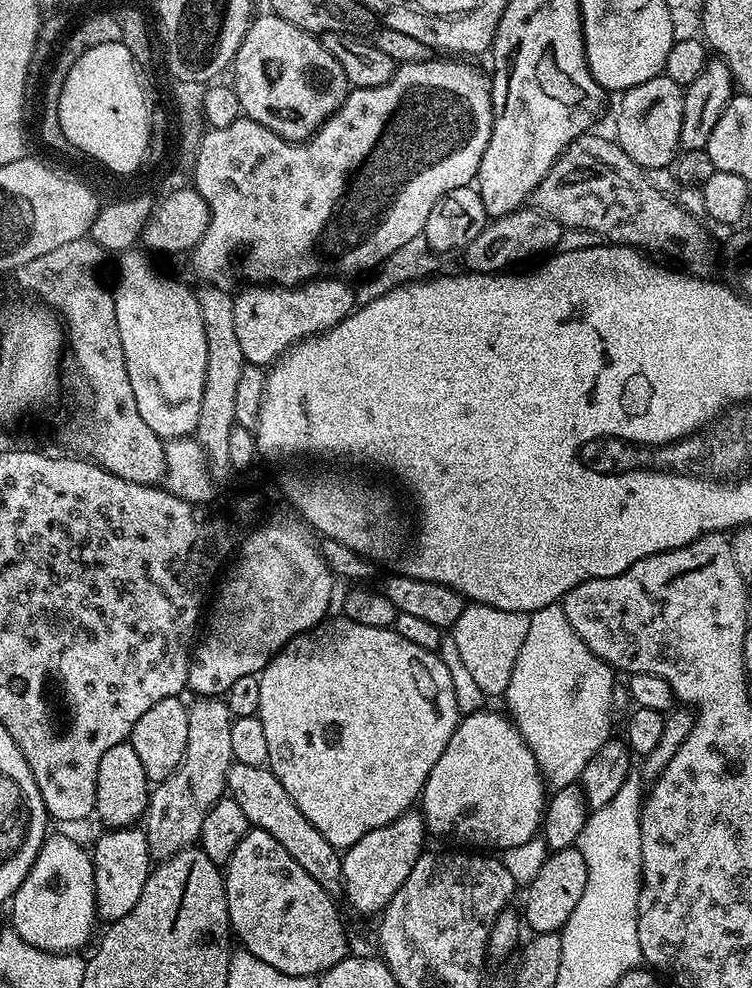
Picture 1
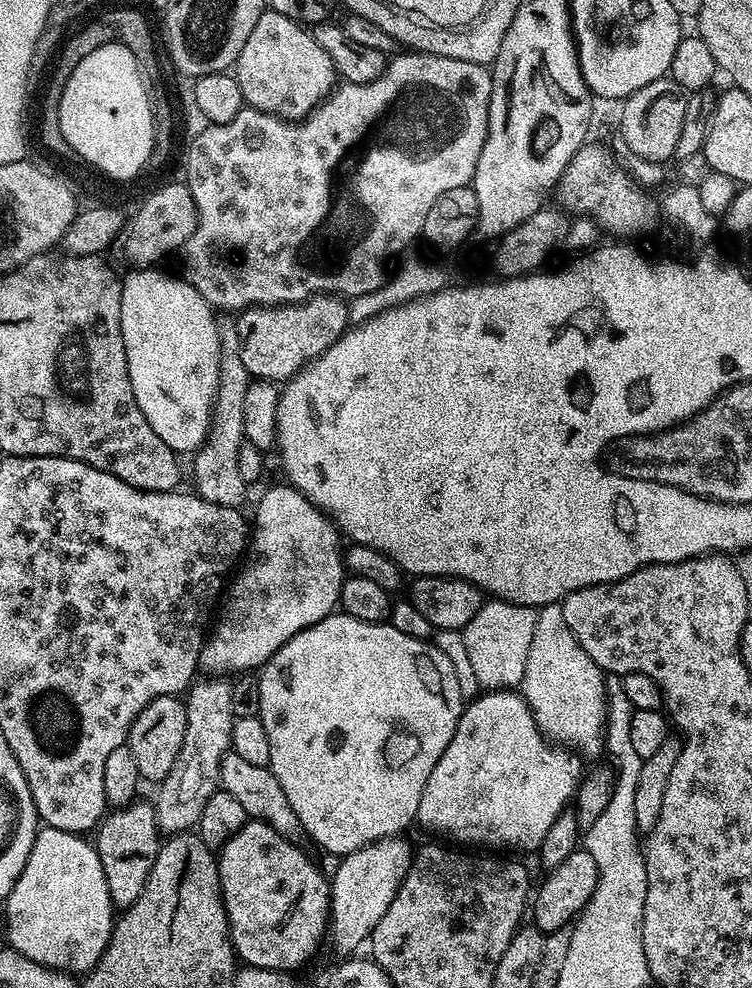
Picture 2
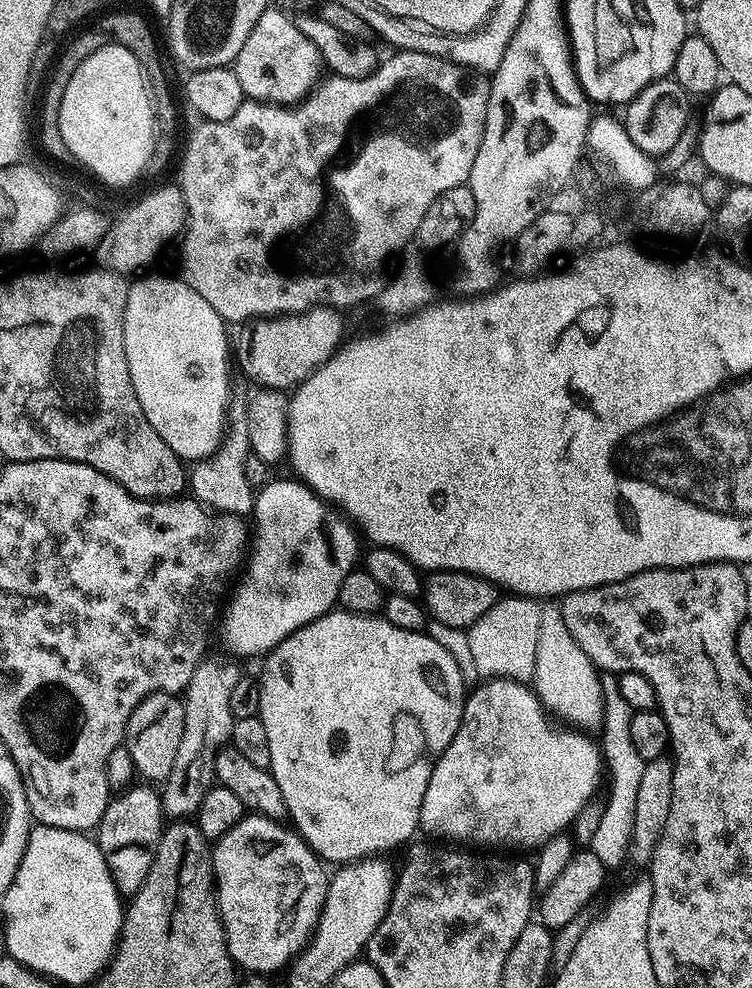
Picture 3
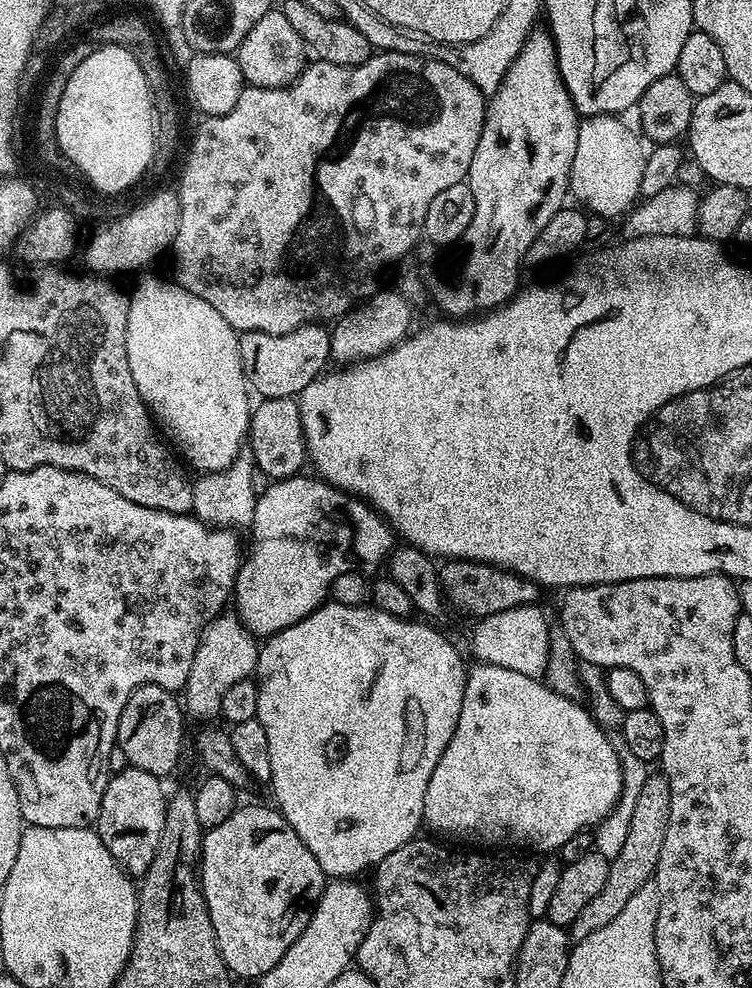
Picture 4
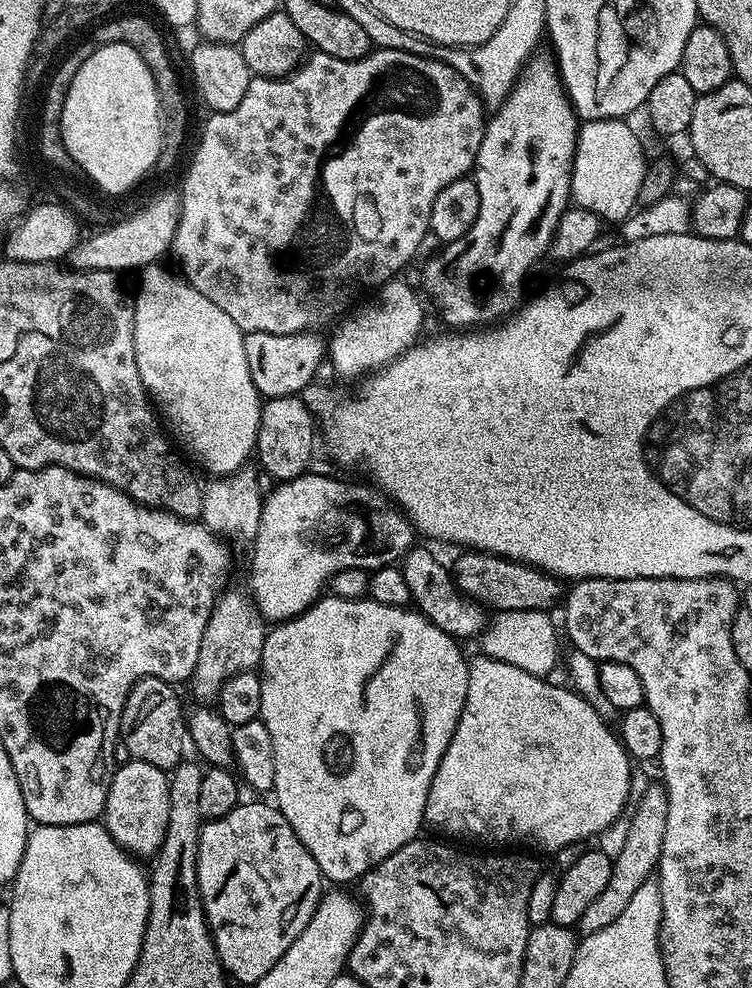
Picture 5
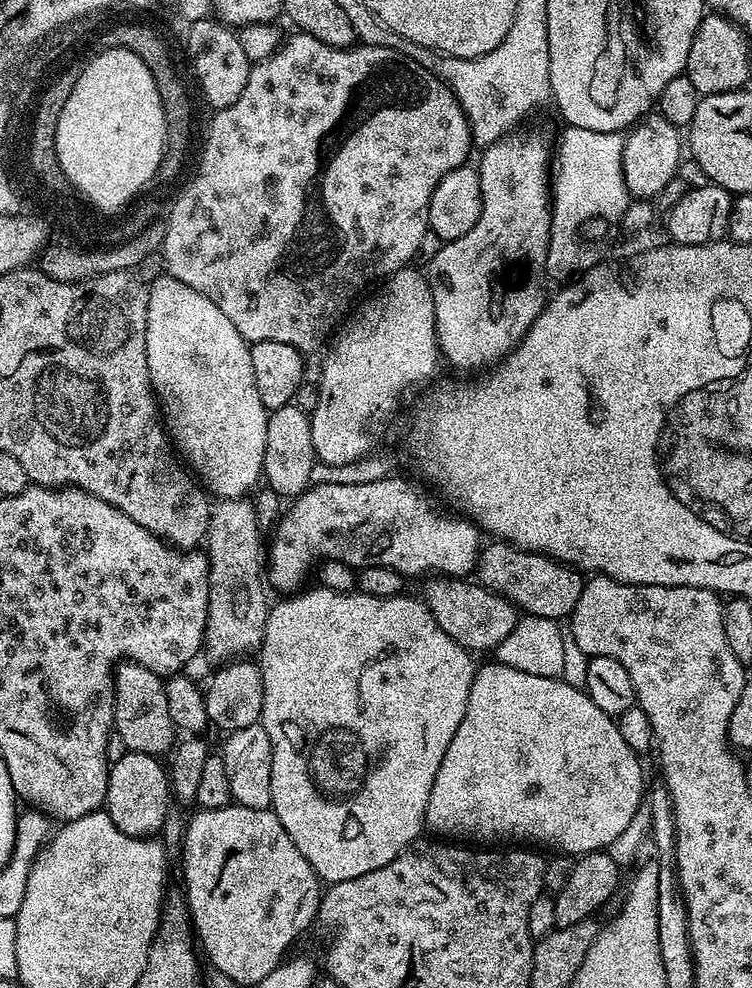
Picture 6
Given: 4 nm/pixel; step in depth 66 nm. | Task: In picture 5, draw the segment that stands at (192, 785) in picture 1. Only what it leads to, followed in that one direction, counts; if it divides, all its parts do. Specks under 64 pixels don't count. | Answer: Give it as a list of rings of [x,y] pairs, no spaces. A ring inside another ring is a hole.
[[[221,591],[206,622],[202,646],[198,646],[198,662],[192,671],[190,687],[200,702],[215,701],[227,680],[234,678],[234,674],[253,671],[260,662],[266,635],[265,621],[256,611],[247,591],[228,591]]]

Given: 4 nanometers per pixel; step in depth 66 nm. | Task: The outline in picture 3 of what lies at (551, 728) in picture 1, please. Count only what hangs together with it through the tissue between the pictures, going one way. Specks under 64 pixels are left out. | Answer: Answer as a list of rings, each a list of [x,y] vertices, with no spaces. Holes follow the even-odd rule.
[[[552,602],[545,603],[542,607],[542,627],[538,630],[538,658],[534,677],[534,691],[541,703],[565,716],[568,719],[565,721],[573,722],[579,729],[599,729],[603,722],[600,677],[601,673],[586,650],[582,650],[582,646],[574,642],[559,607]]]

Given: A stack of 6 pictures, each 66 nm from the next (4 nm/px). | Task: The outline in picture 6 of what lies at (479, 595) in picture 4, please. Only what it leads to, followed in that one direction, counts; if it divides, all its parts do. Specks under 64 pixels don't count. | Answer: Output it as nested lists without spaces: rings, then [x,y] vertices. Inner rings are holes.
[[[488,543],[483,545],[474,569],[475,579],[483,588],[504,596],[521,613],[530,616],[541,616],[557,622],[571,617],[584,589],[585,577],[577,569],[570,564],[563,564],[561,560],[554,560],[543,552],[527,552],[517,544]]]

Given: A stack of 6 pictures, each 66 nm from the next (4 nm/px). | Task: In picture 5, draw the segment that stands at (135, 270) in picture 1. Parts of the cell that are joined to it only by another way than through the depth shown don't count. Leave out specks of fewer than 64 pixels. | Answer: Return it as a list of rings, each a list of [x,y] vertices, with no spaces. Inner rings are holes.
[[[160,267],[143,269],[139,273],[140,289],[134,292],[134,354],[142,386],[158,409],[171,439],[188,451],[189,458],[197,460],[209,477],[231,476],[245,467],[253,455],[262,407],[260,391],[250,378],[250,366],[246,366],[244,333],[234,318],[226,310],[218,310],[206,294],[198,294],[187,280],[176,274],[171,276]]]

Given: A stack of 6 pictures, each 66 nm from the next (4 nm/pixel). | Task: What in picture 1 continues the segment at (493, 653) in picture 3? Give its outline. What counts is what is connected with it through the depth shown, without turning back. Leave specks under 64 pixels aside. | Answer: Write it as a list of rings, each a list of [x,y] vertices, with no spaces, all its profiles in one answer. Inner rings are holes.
[[[465,603],[462,614],[458,614],[458,622],[450,629],[450,637],[454,640],[463,664],[474,678],[475,685],[485,694],[485,697],[503,697],[506,686],[510,686],[510,674],[514,672],[514,662],[518,662],[518,650],[522,650],[522,642],[526,642],[526,630],[530,630],[529,613],[514,610],[498,610],[489,604]]]

